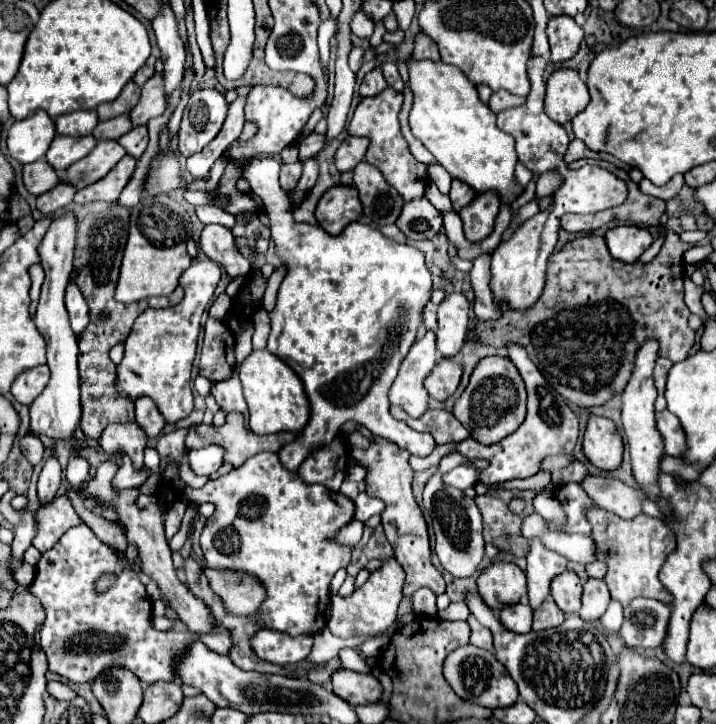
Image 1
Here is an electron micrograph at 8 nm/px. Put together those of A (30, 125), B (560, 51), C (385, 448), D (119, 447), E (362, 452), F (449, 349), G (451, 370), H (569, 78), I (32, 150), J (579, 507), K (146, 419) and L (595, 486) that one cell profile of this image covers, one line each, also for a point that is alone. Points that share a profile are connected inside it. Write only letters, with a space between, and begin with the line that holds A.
A I
B
C E
D
F
G
H
J
K
L

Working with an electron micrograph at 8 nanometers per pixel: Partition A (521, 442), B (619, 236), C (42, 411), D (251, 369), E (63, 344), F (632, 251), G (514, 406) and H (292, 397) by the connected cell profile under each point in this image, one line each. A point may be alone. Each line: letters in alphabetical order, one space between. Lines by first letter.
A
B F
C E
D H
G

